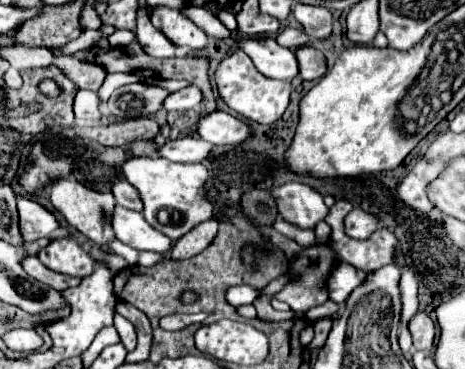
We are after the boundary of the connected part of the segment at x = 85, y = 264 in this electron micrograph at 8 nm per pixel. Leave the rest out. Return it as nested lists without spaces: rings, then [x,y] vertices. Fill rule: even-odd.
[[[73,238],[53,240],[37,256],[47,268],[75,278],[89,276],[95,266],[89,252],[85,252]]]

